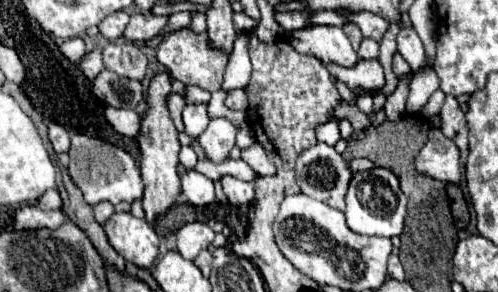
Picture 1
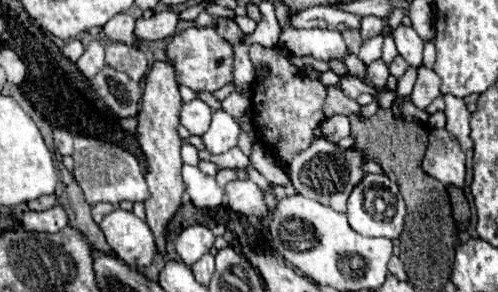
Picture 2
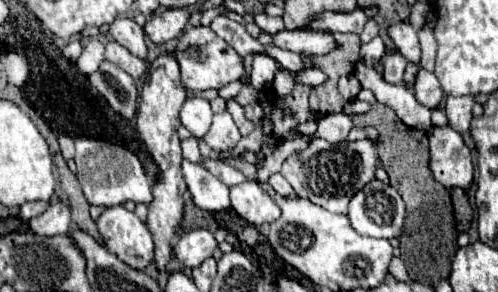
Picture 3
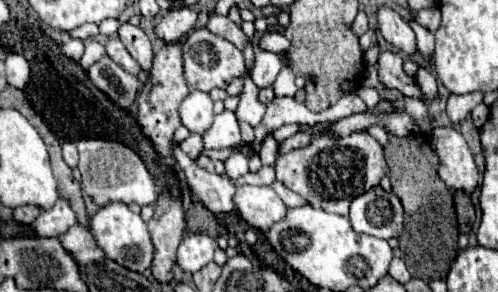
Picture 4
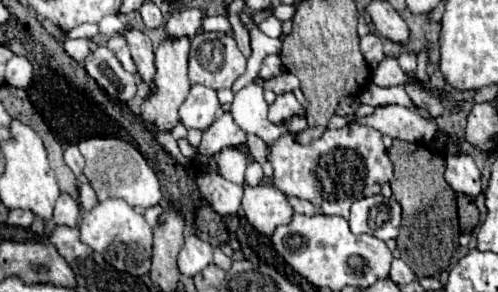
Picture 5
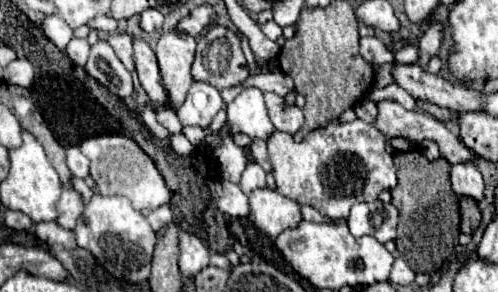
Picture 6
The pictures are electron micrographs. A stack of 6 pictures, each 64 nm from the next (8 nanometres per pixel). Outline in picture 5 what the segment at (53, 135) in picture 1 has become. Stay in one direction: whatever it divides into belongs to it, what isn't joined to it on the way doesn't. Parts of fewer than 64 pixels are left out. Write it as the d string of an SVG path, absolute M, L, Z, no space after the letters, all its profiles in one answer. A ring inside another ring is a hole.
M68 146L68 148L64 150L64 160L66 160L66 164L70 166L70 170L72 170L76 176L80 176L80 174L84 172L84 156L80 154L78 146Z

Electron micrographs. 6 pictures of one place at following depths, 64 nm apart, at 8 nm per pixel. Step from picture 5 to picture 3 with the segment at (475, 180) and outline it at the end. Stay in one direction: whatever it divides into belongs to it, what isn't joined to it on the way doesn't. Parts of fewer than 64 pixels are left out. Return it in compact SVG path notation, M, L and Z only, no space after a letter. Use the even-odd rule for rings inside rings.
M434 126L430 130L430 168L434 178L448 190L470 188L474 182L474 164L460 132L450 126Z

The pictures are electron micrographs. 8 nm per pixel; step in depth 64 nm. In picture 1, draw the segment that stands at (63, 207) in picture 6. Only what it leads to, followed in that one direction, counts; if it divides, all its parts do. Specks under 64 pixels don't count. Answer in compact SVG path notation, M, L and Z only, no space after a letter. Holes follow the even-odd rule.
M24 206L14 216L16 230L38 230L38 228L56 230L64 222L66 222L66 216L62 210L40 210L36 206Z

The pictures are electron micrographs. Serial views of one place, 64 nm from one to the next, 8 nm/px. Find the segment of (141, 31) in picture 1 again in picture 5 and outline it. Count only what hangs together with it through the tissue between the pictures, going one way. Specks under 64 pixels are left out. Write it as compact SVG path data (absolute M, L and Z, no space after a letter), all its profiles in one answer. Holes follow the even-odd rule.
M188 8L188 10L182 10L178 14L172 14L172 18L168 20L166 24L166 34L168 36L196 36L198 34L198 28L202 26L202 20L204 20L204 12L200 8Z

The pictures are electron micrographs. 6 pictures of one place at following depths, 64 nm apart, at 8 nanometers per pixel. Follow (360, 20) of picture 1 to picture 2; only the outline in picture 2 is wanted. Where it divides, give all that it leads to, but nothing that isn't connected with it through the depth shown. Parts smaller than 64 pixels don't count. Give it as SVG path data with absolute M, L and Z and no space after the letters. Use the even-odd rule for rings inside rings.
M366 16L362 18L362 26L360 26L360 34L364 40L372 38L372 36L378 36L382 32L382 20L376 18L376 16Z

